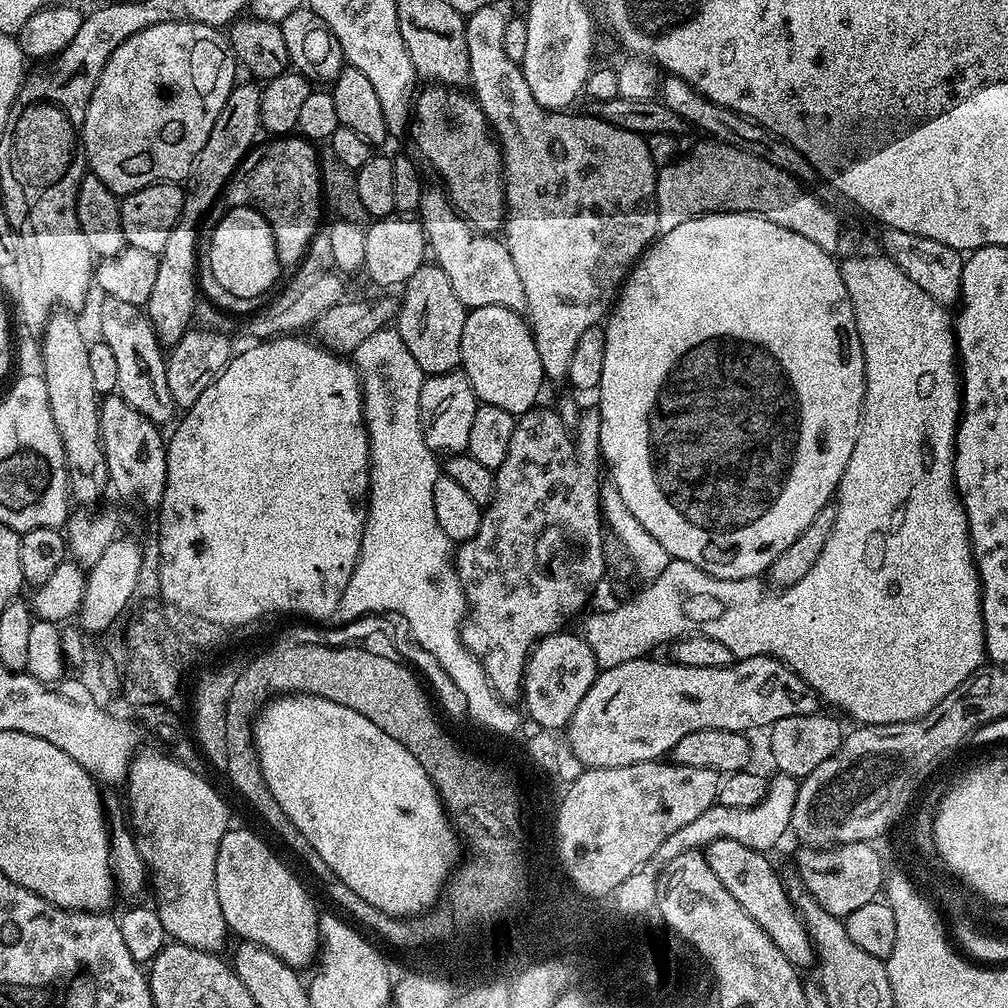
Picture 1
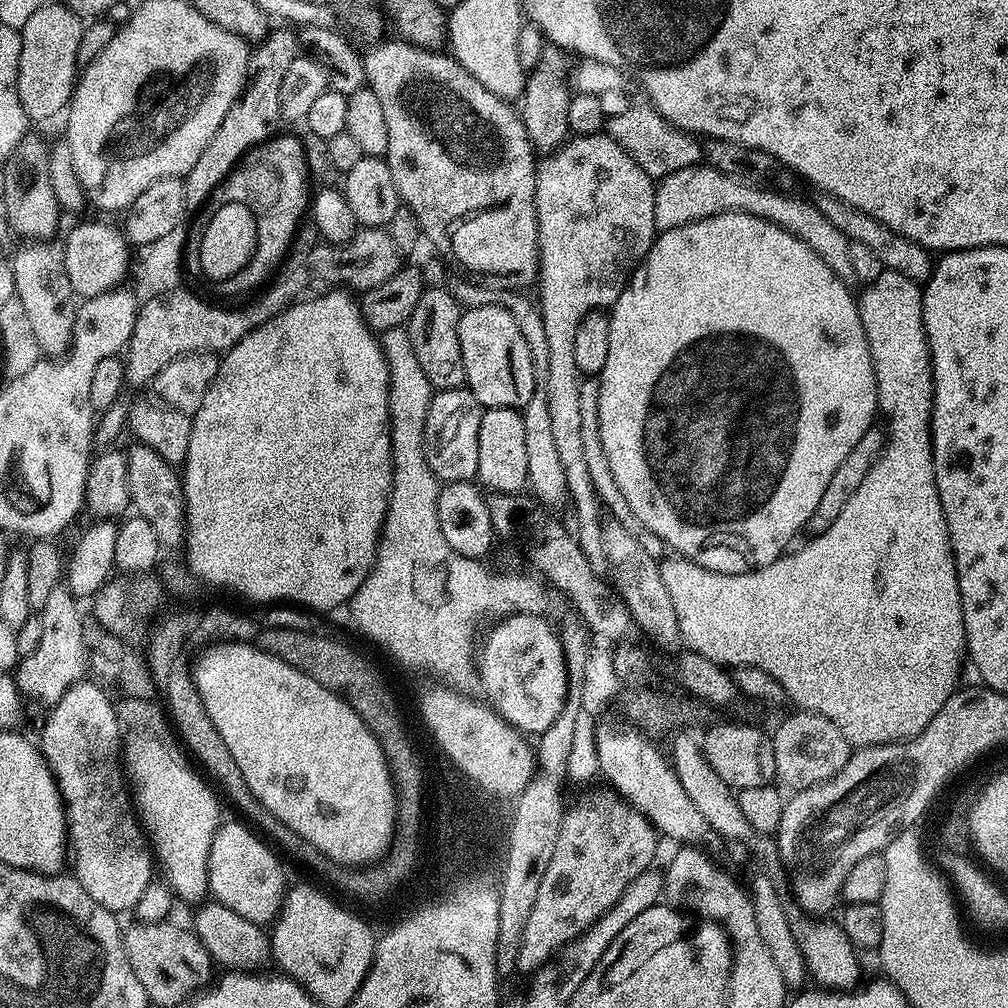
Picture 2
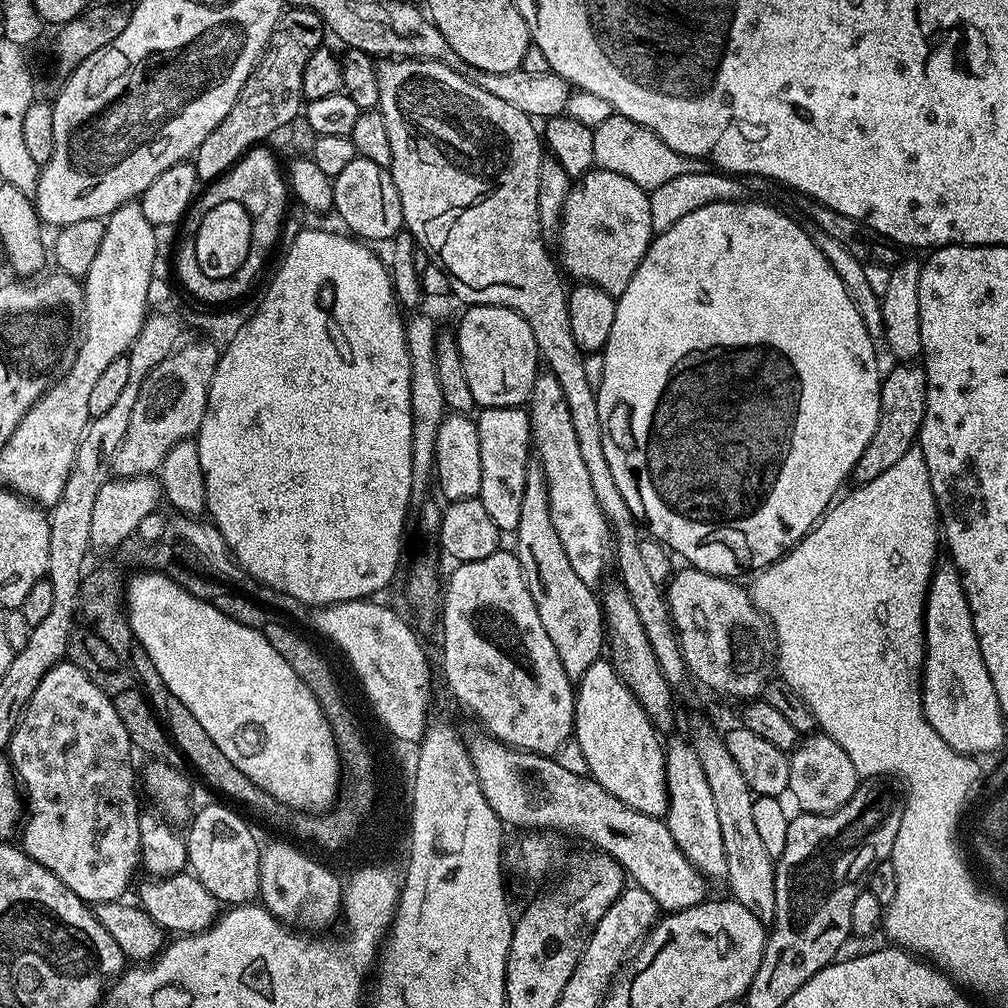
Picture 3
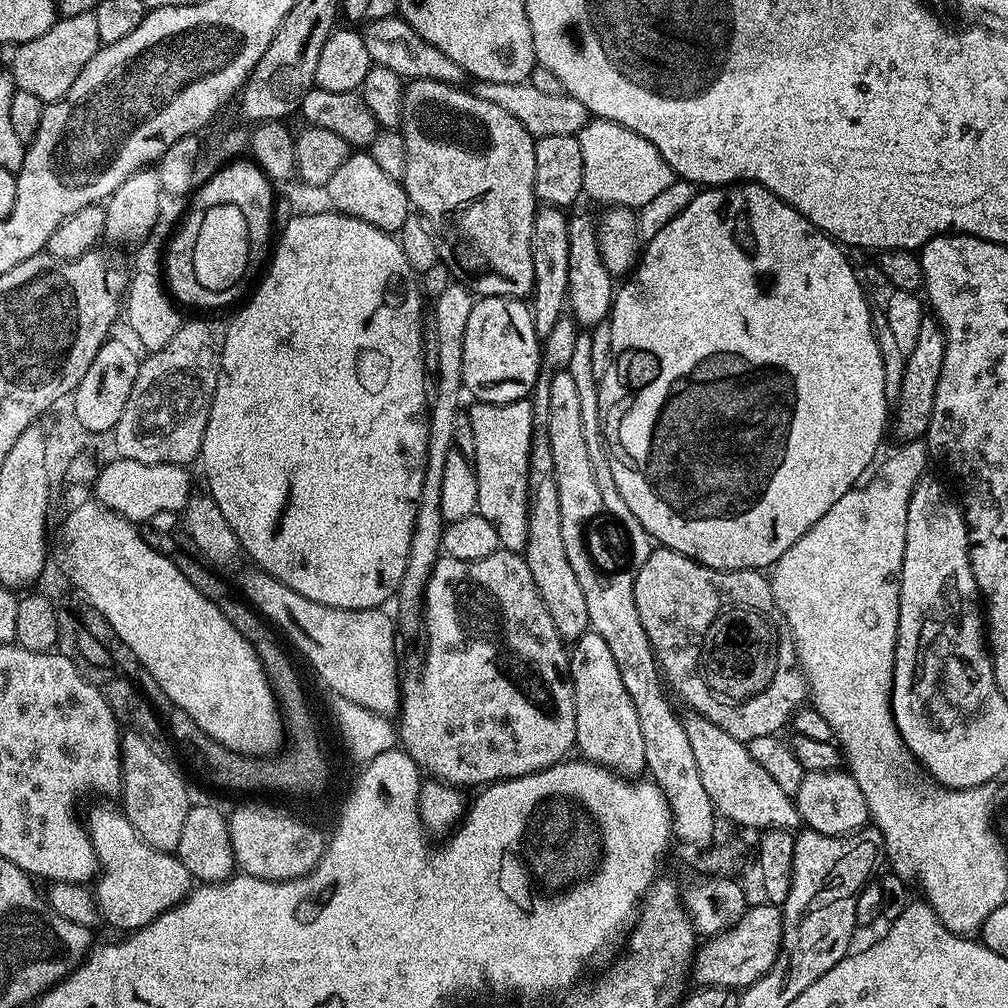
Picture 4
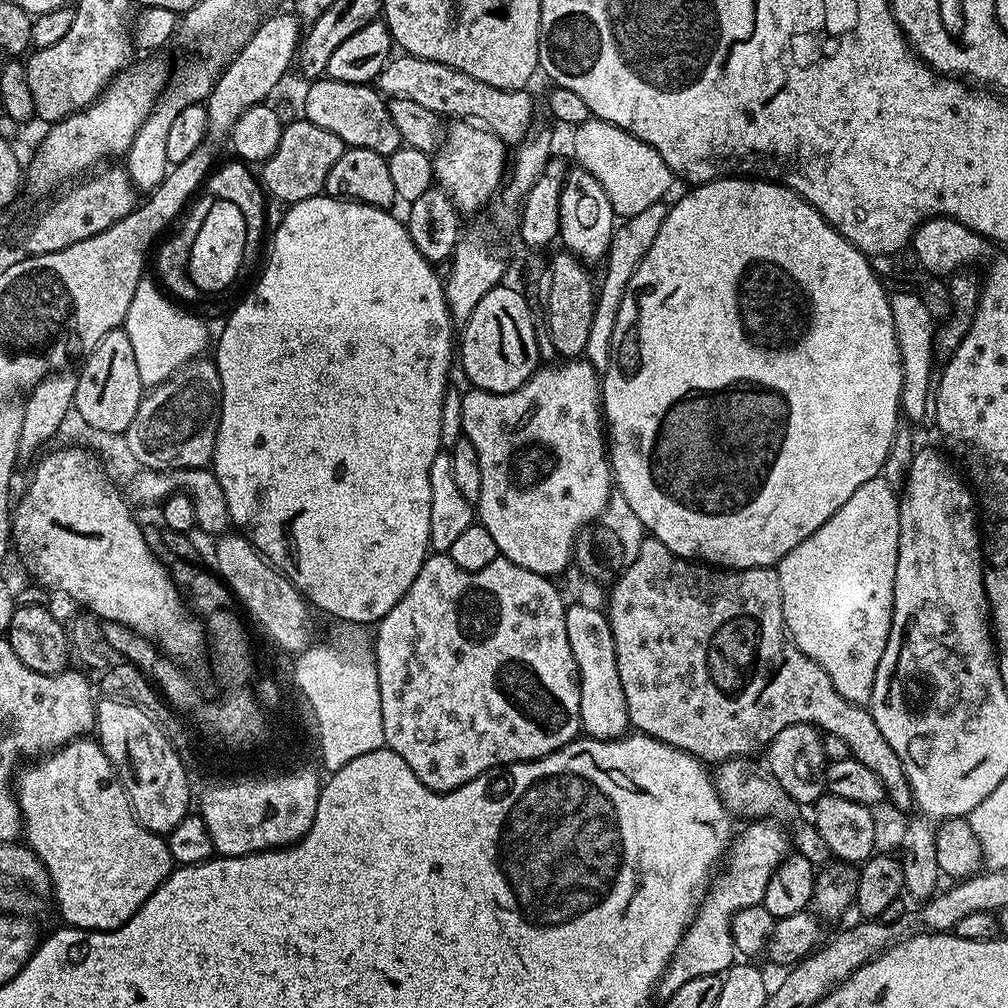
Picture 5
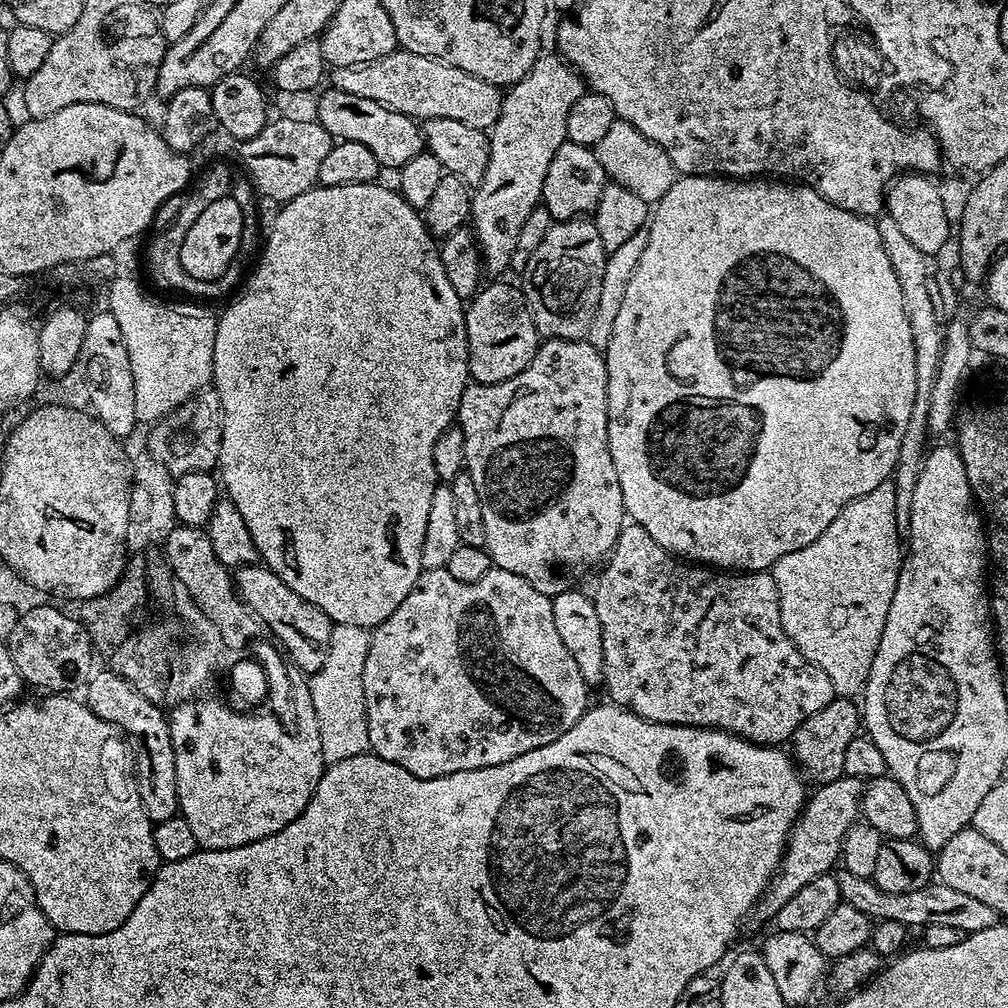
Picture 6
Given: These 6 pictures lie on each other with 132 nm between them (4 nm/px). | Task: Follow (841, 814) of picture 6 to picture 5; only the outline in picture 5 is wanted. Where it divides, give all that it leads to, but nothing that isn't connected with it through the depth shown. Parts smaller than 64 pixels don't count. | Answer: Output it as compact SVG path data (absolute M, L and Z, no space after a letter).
M758 820L749 823L741 834L733 839L730 855L723 865L724 873L711 881L710 887L692 919L692 925L684 931L678 950L670 958L668 968L658 985L661 997L674 995L686 982L694 982L694 978L720 976L727 973L737 963L738 953L732 937L732 919L734 914L746 910L746 906L763 904L766 886L770 886L770 878L774 870L778 870L784 857L790 852L790 836L783 832L779 823L771 820Z

